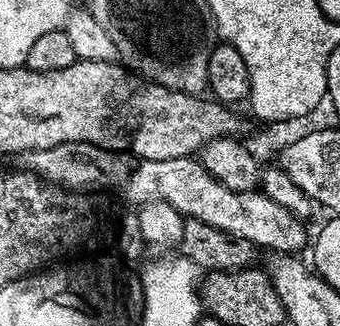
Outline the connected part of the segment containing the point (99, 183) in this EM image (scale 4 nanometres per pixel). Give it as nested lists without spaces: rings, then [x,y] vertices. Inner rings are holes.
[[[66,143],[65,145],[53,145],[53,149],[41,149],[40,151],[28,151],[22,156],[22,166],[32,175],[38,175],[40,179],[54,183],[55,186],[69,191],[80,193],[100,193],[99,191],[119,191],[119,195],[127,203],[142,205],[152,203],[155,199],[165,201],[177,209],[177,213],[183,215],[184,220],[196,219],[205,221],[205,225],[213,225],[213,229],[221,229],[229,233],[235,239],[244,239],[254,243],[256,248],[268,247],[271,253],[299,253],[302,247],[309,243],[309,231],[305,228],[304,220],[298,219],[285,205],[277,205],[262,190],[234,191],[225,189],[221,181],[217,181],[201,164],[198,158],[170,159],[169,161],[149,161],[130,155],[127,151],[110,151],[97,145],[88,143]]]

